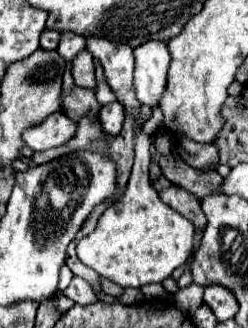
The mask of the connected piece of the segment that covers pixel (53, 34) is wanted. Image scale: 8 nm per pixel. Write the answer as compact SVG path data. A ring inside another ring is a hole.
M46 29L40 37L40 47L42 49L56 49L58 47L58 41L60 41L60 35L58 29Z

